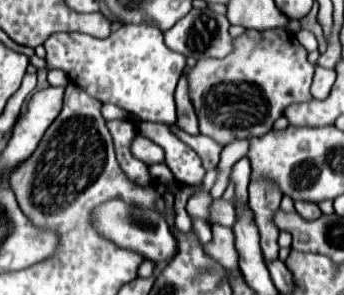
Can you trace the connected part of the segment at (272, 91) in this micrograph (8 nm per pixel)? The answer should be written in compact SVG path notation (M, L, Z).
M249 29L235 39L235 49L223 59L201 59L193 69L189 69L189 95L199 117L199 129L203 135L213 137L221 145L227 145L233 139L249 139L251 135L263 135L271 131L275 119L293 103L307 103L313 99L311 81L313 65L307 61L305 47L297 41L293 33L271 29L255 31Z

